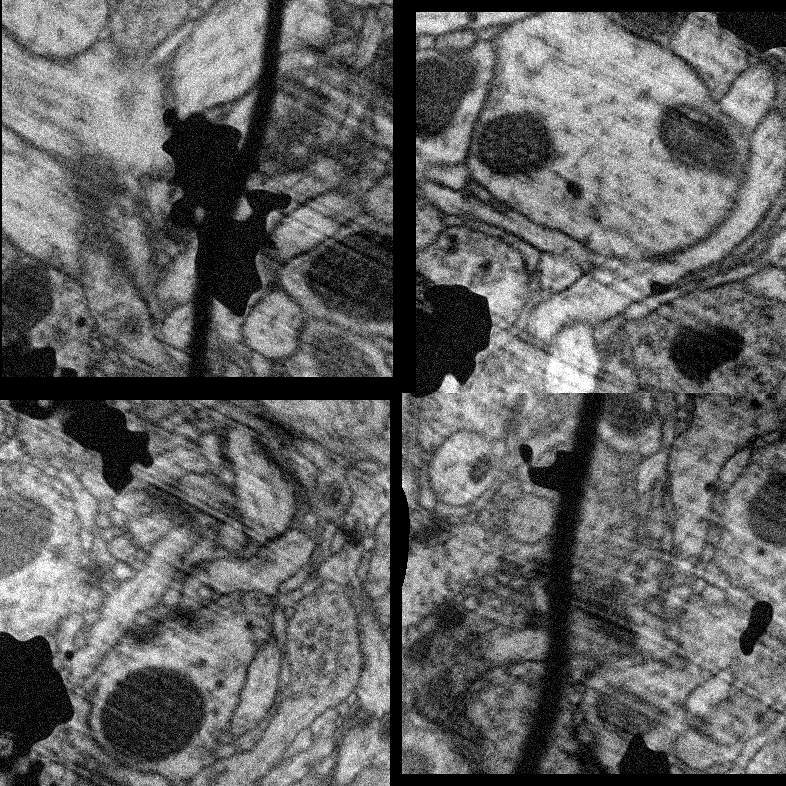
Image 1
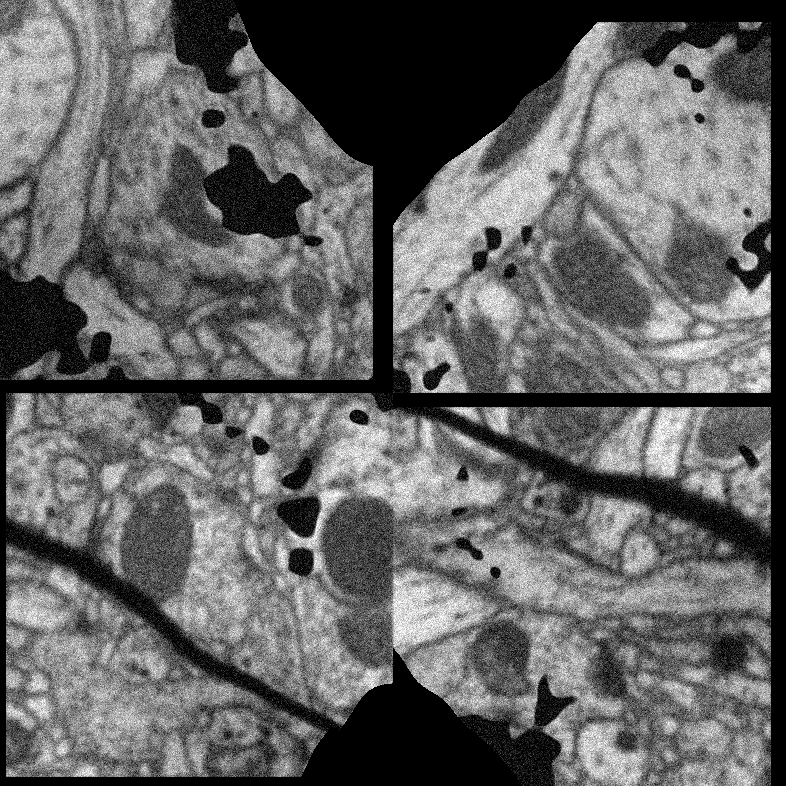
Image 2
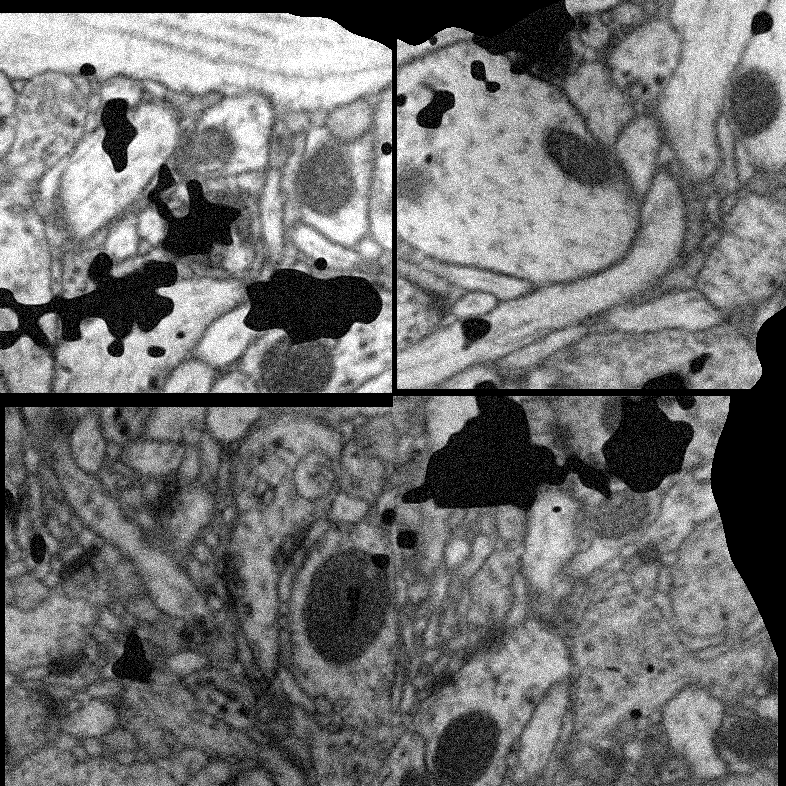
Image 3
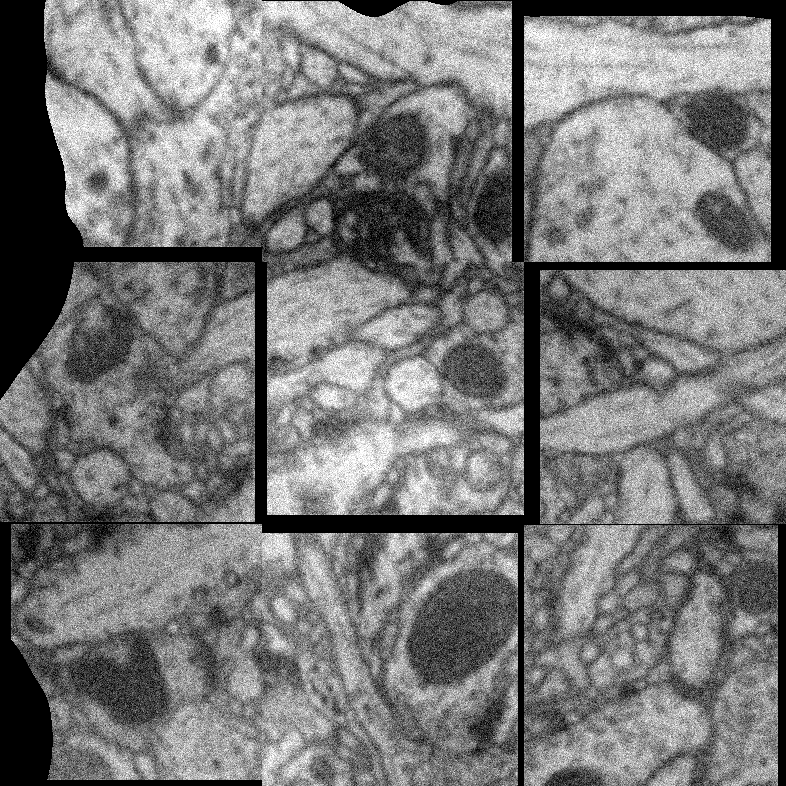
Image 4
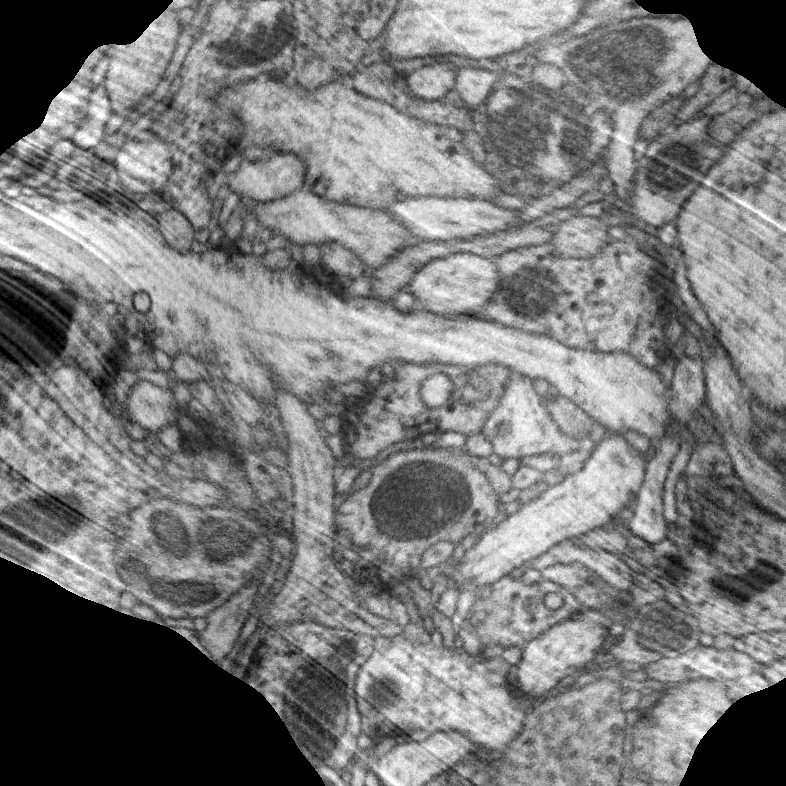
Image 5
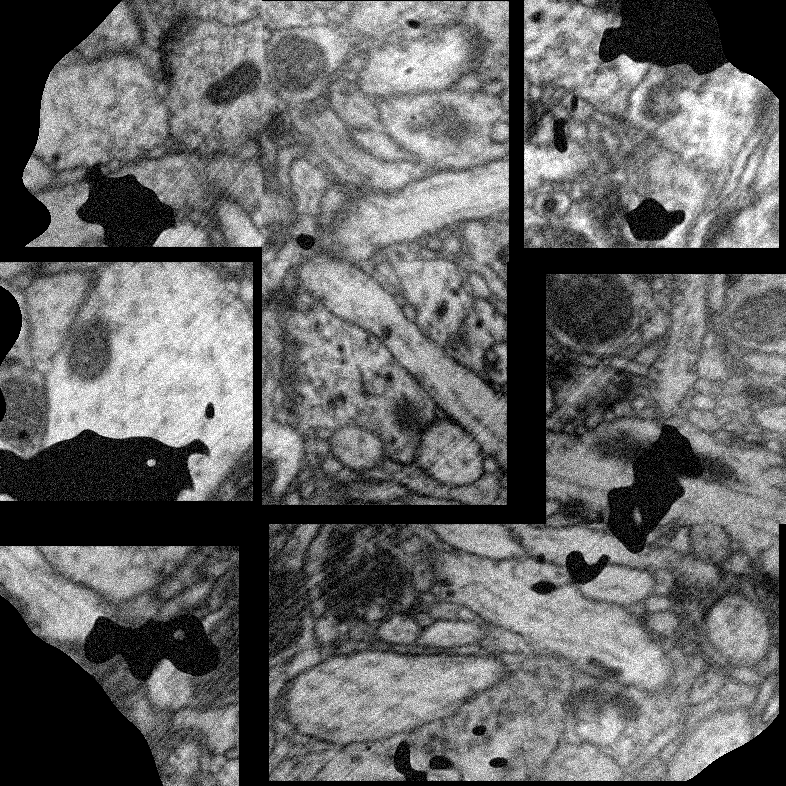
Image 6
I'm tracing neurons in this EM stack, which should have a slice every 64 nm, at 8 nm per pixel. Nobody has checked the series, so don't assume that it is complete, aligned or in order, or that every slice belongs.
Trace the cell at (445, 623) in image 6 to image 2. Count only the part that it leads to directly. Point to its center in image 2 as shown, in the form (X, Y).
(487, 309)

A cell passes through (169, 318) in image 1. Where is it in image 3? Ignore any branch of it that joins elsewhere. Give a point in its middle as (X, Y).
(86, 443)

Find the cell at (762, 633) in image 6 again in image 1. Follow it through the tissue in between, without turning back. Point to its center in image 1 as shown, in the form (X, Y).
(463, 471)

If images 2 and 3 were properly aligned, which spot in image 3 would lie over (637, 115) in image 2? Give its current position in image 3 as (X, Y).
(480, 95)

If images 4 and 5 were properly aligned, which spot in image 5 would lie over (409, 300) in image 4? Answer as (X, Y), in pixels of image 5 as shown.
(510, 201)

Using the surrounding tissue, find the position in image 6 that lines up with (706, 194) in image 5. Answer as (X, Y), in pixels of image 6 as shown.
(231, 442)

